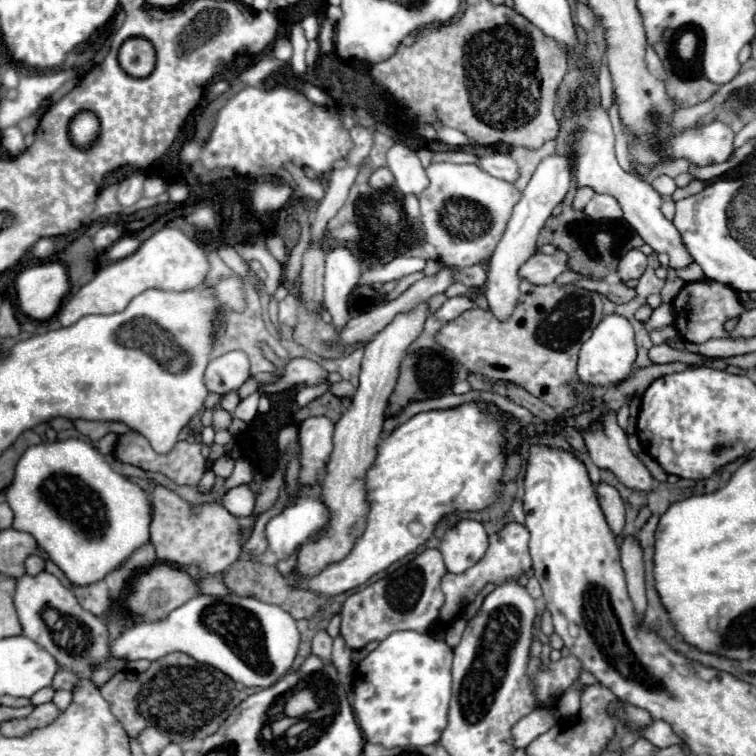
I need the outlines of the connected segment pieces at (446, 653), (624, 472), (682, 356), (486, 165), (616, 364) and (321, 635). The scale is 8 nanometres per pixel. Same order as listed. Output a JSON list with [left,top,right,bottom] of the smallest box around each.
[[354,630,452,748],[584,414,654,492],[648,344,708,364],[476,152,518,182],[576,314,636,388],[312,630,332,662]]

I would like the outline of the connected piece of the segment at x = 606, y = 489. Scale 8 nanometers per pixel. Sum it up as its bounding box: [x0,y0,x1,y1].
[596,484,626,538]

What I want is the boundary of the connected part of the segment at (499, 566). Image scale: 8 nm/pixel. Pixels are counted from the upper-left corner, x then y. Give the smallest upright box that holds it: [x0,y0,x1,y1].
[439,524,532,623]

